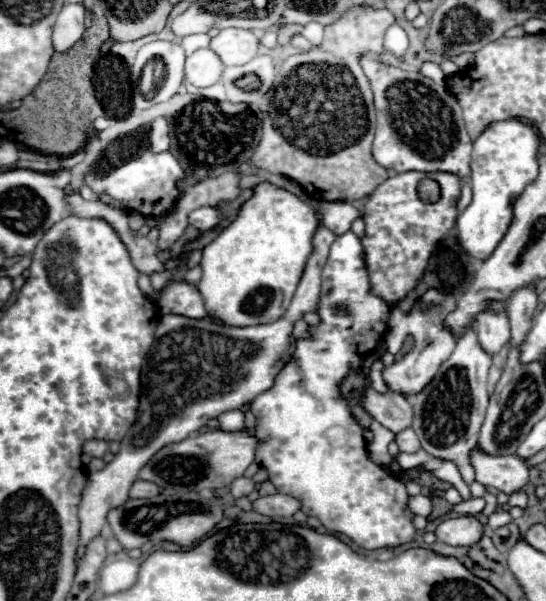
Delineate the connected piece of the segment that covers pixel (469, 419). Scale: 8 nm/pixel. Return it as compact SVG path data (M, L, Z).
M470 326L462 332L456 350L440 366L436 376L430 380L430 384L418 394L410 396L414 408L412 430L418 434L422 448L432 456L438 456L442 460L452 460L458 466L462 480L474 480L474 470L472 464L468 462L468 454L478 442L478 432L488 408L490 396L486 384L488 384L490 366L492 366L492 356L480 346L476 328Z

